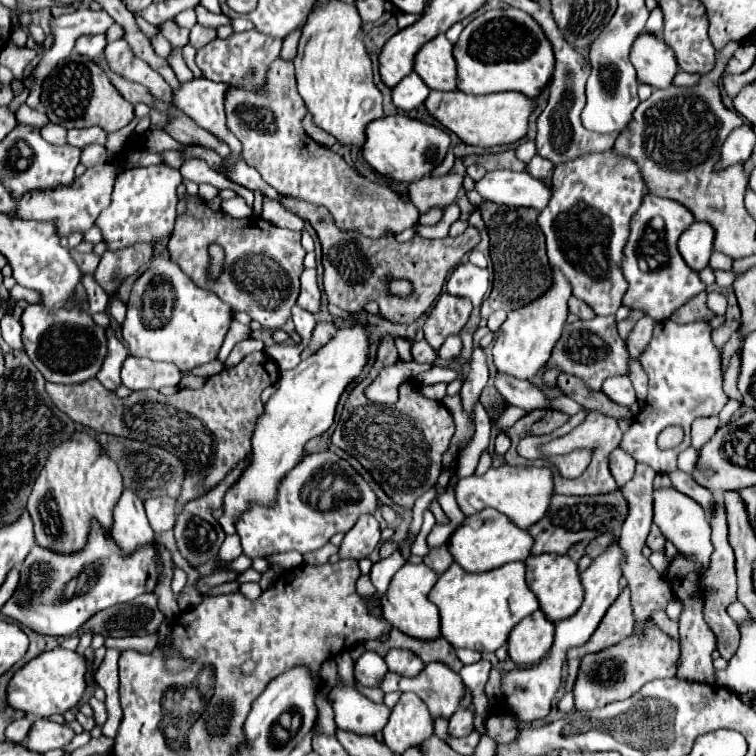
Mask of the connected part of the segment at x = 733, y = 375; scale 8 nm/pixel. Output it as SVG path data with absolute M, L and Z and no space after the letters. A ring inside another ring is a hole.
M736 352L736 354L732 356L732 360L730 360L730 366L728 366L728 370L724 372L724 392L728 394L728 398L742 400L742 398L740 398L740 392L738 392L738 388L736 388L738 368L740 368L740 358L738 358L738 352Z

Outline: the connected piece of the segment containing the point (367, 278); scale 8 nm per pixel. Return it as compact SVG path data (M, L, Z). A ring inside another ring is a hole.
M280 198L288 204L290 212L310 222L322 244L322 264L324 264L324 290L328 302L342 310L360 310L370 300L380 300L380 312L394 322L414 322L434 304L444 288L448 274L462 262L462 258L480 244L480 232L476 226L468 226L464 234L452 238L426 239L415 236L413 240L400 243L394 236L384 236L378 240L364 238L356 232L340 232L334 226L332 216L322 206L312 206L308 202L296 202L294 198ZM386 276L406 278L414 284L414 294L408 298L398 298L388 294Z

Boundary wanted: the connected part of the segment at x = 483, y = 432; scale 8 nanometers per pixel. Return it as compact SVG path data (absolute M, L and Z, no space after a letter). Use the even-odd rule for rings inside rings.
M476 404L476 432L472 442L462 450L460 458L458 458L458 478L470 476L476 470L476 464L480 460L480 454L486 450L488 446L488 438L490 438L490 418L486 414L486 410L482 408L482 404Z

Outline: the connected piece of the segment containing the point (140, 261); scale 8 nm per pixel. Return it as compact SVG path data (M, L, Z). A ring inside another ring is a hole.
M136 242L128 248L108 250L102 254L98 264L98 274L94 272L96 282L108 292L114 294L124 278L138 272L146 266L154 256L154 244L150 242Z

